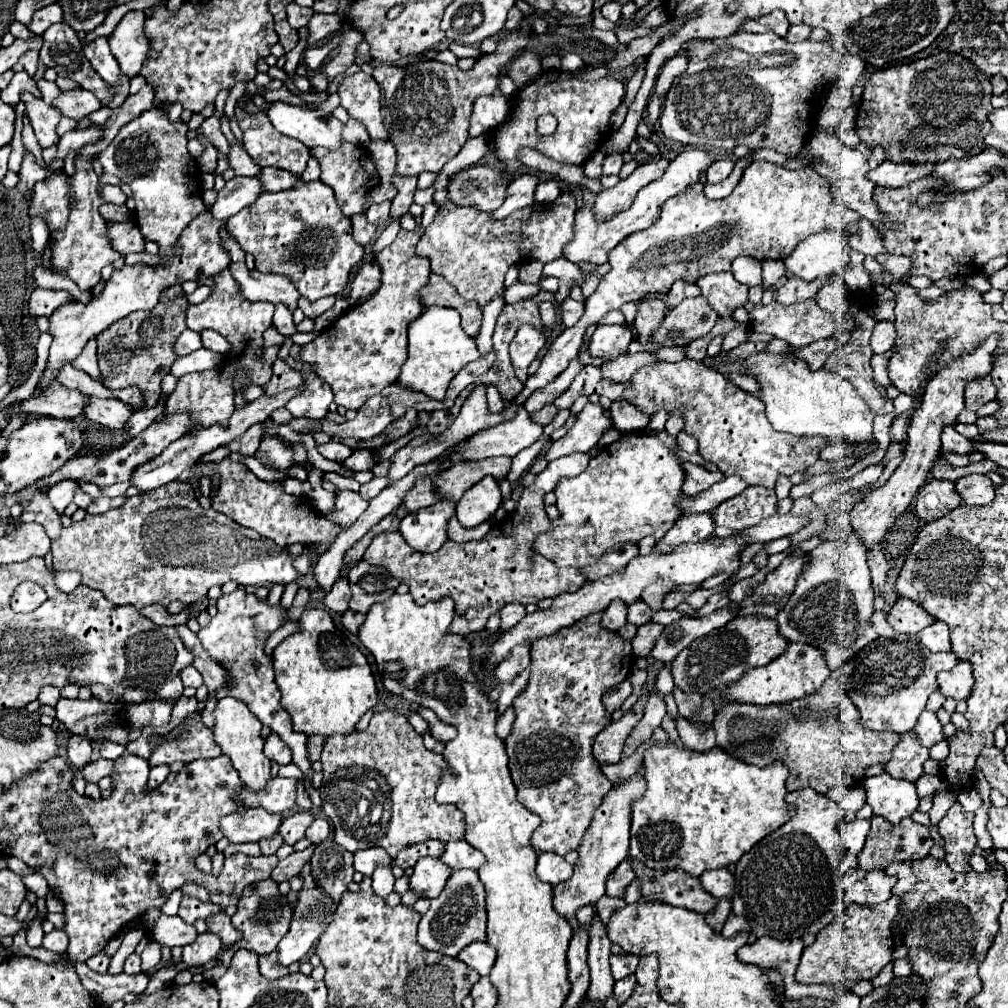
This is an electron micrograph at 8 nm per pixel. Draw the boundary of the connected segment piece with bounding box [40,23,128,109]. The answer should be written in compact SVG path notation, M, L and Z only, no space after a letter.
M56 23L56 25L52 25L52 27L48 27L48 29L44 31L42 39L44 39L44 45L42 45L42 49L40 49L40 63L44 63L46 67L54 67L54 71L56 71L58 75L62 75L62 77L74 79L76 83L80 83L82 89L92 91L92 93L102 101L102 105L106 105L106 107L116 109L116 107L120 107L120 105L124 103L124 99L128 97L128 77L124 77L122 83L118 83L118 85L114 85L114 87L108 85L106 81L102 81L100 75L90 67L90 61L88 61L86 55L84 55L82 43L80 43L80 39L76 37L76 31L74 31L70 25L66 25L66 23Z

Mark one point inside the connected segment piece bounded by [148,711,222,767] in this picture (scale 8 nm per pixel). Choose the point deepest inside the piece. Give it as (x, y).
(195, 742)

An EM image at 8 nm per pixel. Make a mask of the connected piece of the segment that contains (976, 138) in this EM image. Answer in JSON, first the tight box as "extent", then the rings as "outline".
{"extent":[856,53,994,165],"outline":[[[938,53],[912,63],[900,63],[888,69],[876,71],[864,85],[860,103],[856,105],[856,133],[860,141],[874,149],[876,145],[884,147],[886,159],[898,165],[904,163],[942,163],[946,159],[964,159],[984,151],[984,137],[990,133],[988,115],[994,111],[992,103],[992,85],[990,79],[974,67],[968,59],[952,53]]]}

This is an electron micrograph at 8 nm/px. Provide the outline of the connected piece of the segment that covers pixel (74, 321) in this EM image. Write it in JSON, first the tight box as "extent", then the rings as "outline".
{"extent":[40,211,230,387],"outline":[[[204,211],[202,215],[198,215],[198,219],[194,219],[194,223],[190,223],[190,227],[186,227],[186,231],[182,233],[182,239],[178,239],[178,247],[182,247],[182,255],[174,255],[174,259],[162,259],[158,265],[136,263],[136,265],[126,265],[122,269],[114,269],[112,277],[106,281],[106,287],[98,297],[92,297],[88,303],[72,301],[58,307],[58,311],[50,315],[50,333],[54,341],[50,347],[46,375],[40,387],[48,387],[56,377],[58,369],[66,361],[72,361],[74,357],[78,357],[84,345],[96,335],[100,335],[114,321],[138,309],[152,309],[166,287],[172,287],[176,283],[184,283],[190,279],[192,281],[208,279],[224,271],[230,265],[230,253],[222,247],[222,237],[220,237],[222,227],[226,227],[226,221],[218,221],[214,219],[214,215],[210,215],[210,211]]]}

